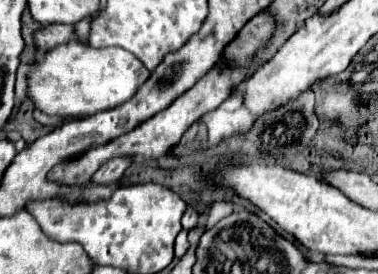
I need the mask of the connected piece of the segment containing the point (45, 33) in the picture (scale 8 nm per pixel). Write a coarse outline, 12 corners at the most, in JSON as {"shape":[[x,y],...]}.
{"shape":[[48,25],[36,33],[38,53],[78,39],[72,25]]}

